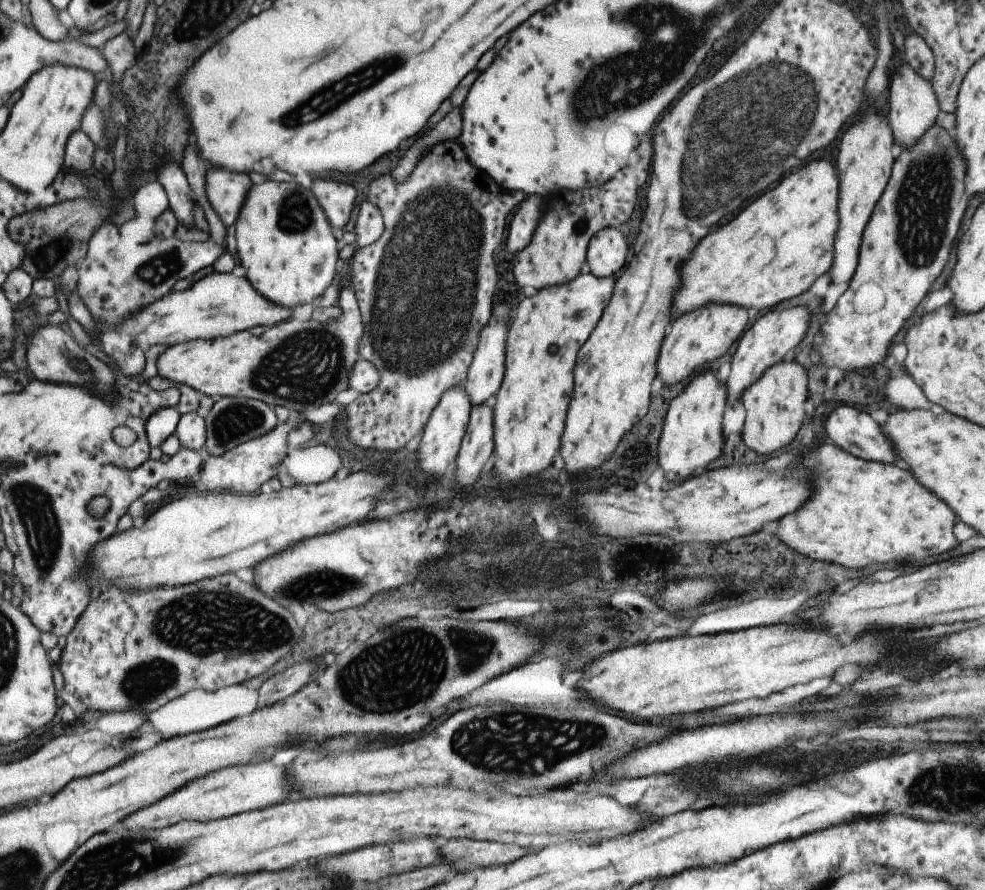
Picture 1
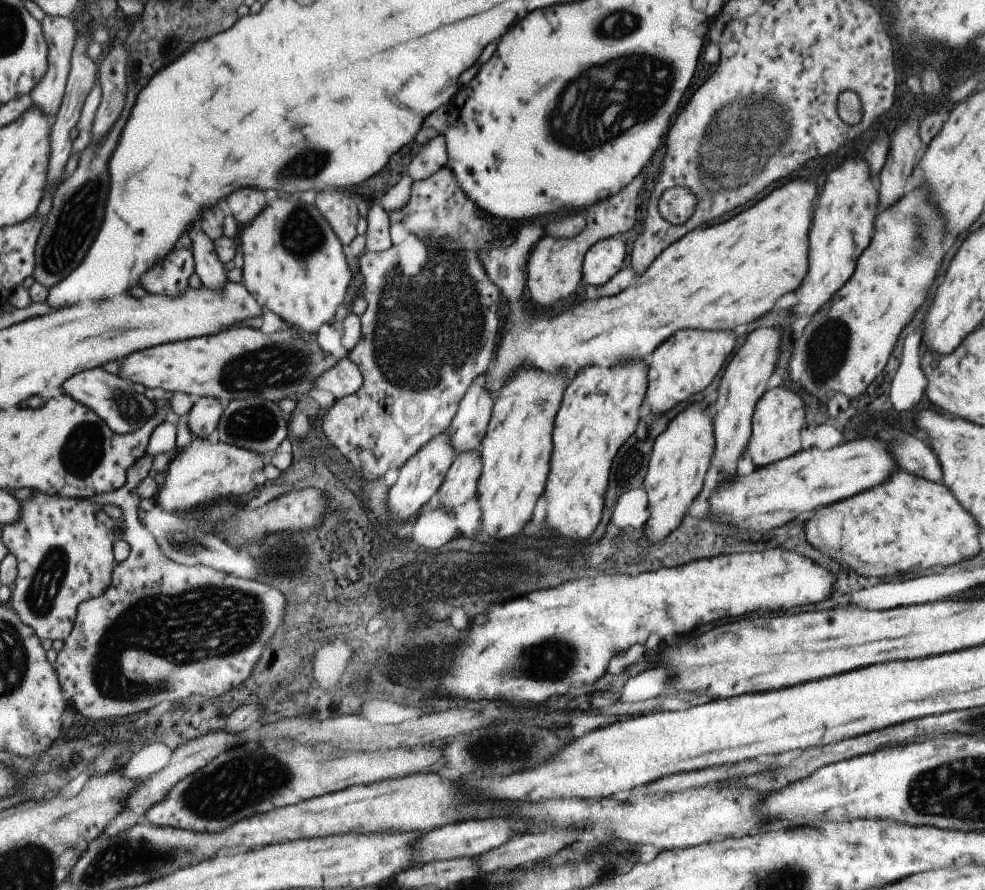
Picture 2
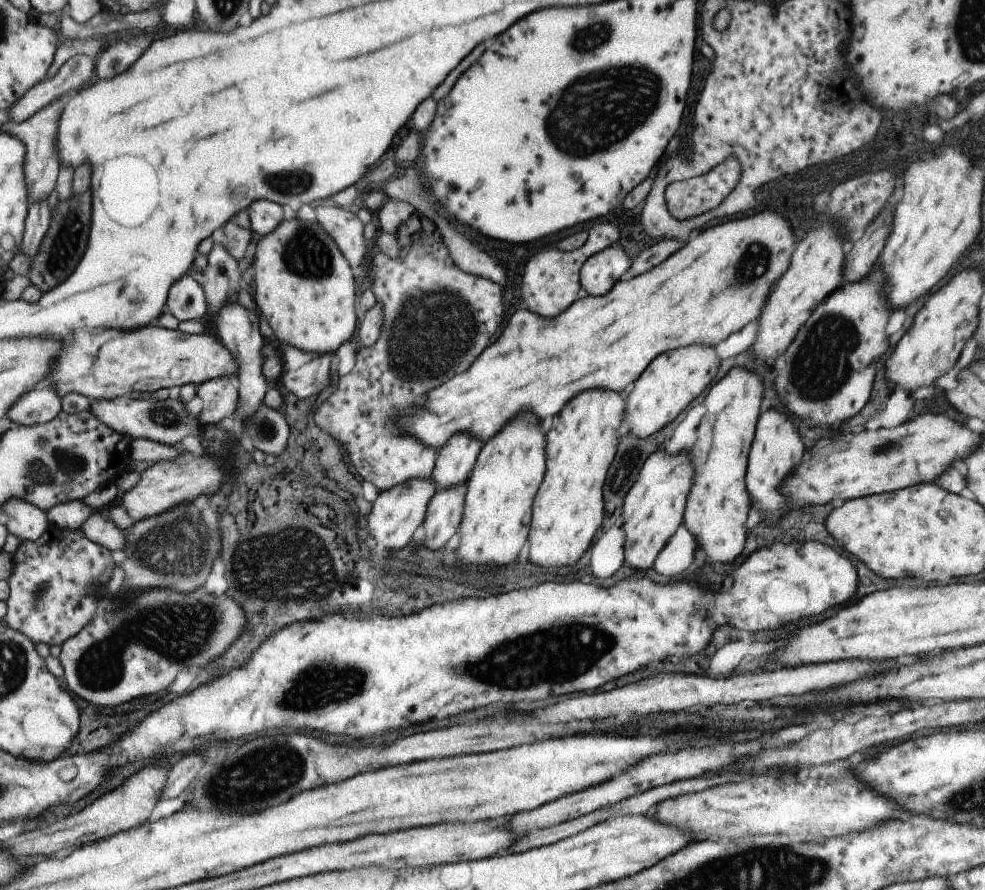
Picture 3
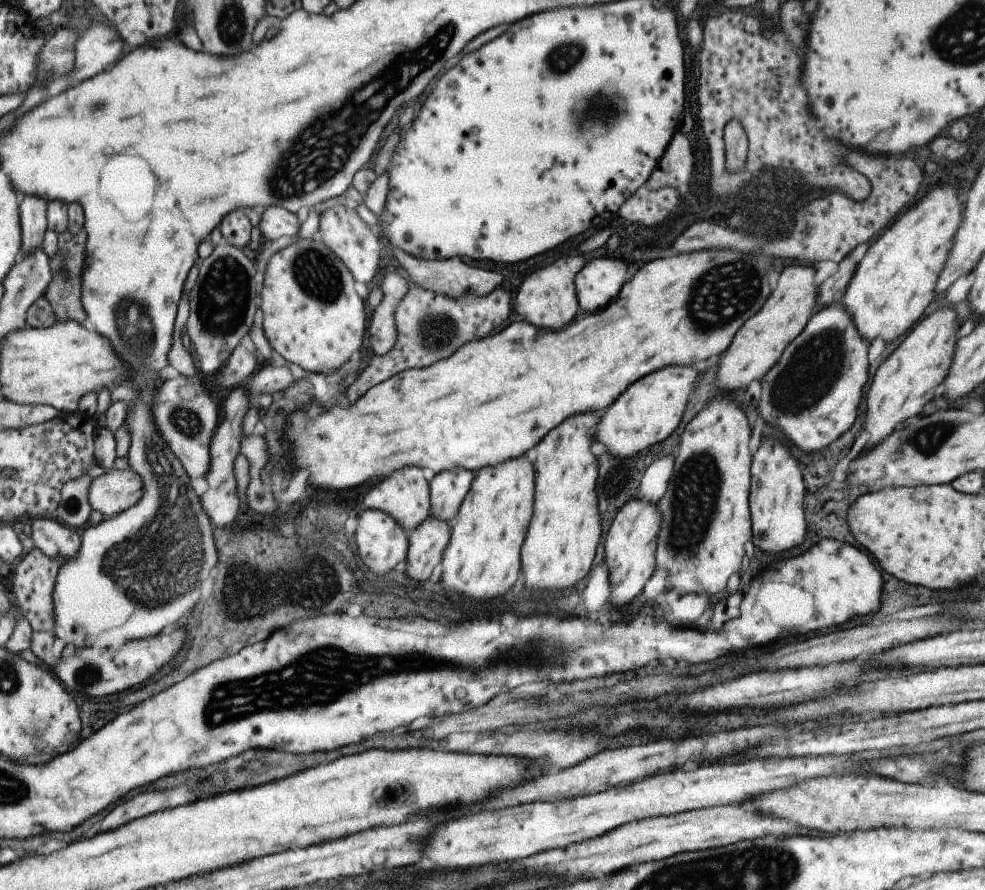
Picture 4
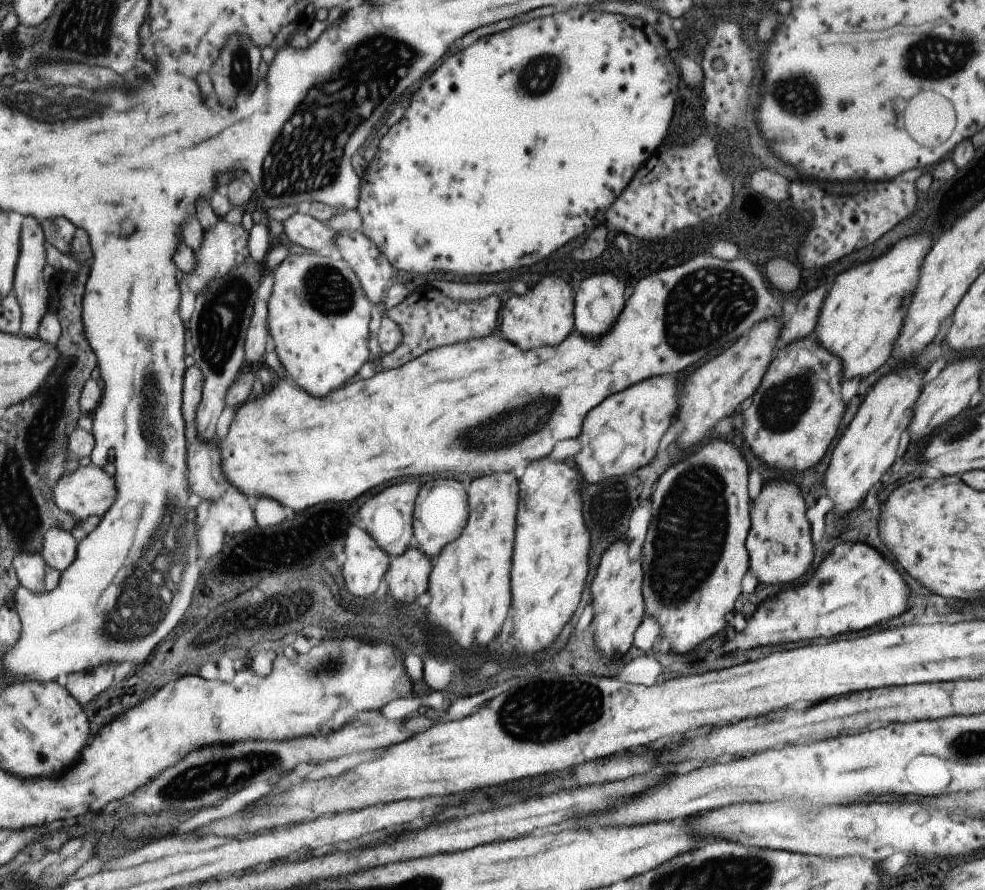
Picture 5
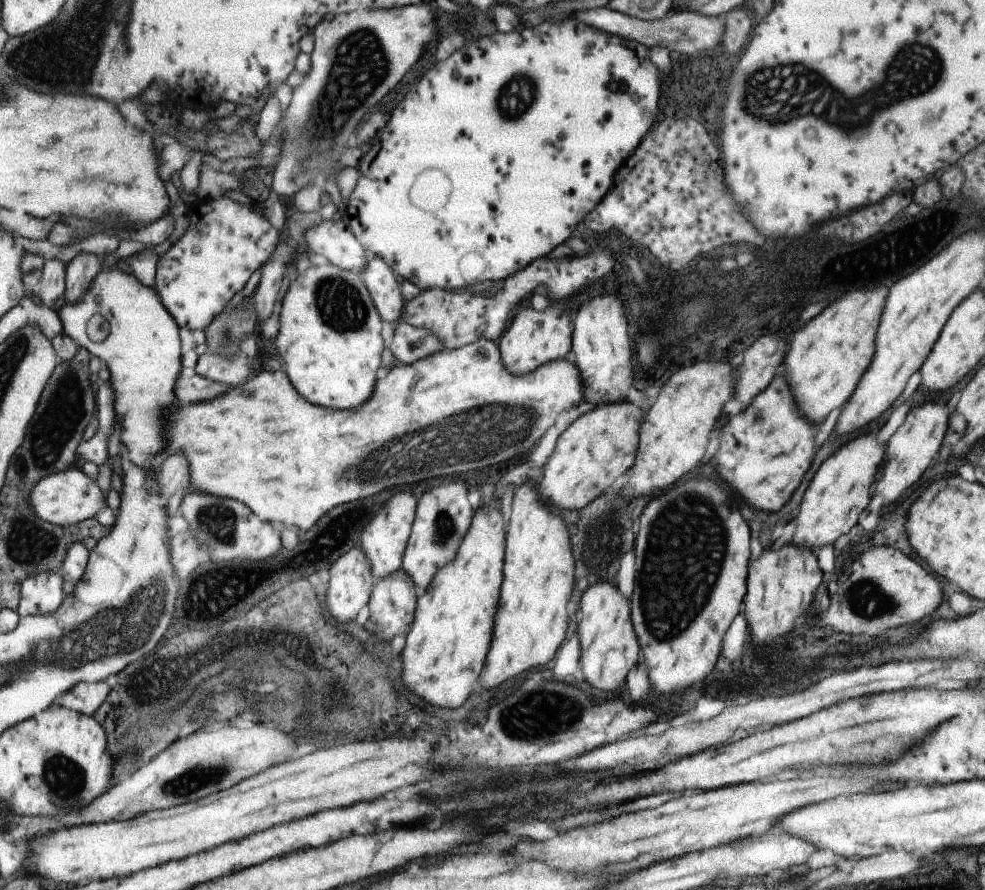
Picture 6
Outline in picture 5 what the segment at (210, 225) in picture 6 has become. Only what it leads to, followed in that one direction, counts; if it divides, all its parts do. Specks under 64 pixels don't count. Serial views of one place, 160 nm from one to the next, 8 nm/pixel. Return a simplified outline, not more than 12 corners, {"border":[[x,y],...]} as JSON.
{"border":[[221,217],[181,281],[197,296],[248,255],[248,234]]}

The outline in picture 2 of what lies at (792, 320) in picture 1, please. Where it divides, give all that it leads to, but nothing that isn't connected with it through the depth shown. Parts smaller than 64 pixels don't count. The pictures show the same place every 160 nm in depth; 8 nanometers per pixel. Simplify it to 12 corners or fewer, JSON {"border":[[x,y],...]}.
{"border":[[779,326],[746,335],[713,404],[711,464],[733,474],[779,356]]}

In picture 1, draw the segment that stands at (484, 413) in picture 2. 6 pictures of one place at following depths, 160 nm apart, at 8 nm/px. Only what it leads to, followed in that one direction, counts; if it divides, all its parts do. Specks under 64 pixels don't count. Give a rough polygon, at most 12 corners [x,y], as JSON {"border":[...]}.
{"border":[[509,296],[492,304],[463,390],[489,402],[503,378]]}

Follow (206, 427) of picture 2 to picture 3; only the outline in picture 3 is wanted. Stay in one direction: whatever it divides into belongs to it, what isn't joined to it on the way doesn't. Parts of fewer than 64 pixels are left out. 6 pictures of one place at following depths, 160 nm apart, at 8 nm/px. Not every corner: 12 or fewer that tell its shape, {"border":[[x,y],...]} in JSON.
{"border":[[215,379],[197,387],[204,426],[235,412],[236,382]]}

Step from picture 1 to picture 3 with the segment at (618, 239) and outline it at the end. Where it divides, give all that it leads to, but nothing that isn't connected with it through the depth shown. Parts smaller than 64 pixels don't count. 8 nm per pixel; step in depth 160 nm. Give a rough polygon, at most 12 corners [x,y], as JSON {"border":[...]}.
{"border":[[610,245],[580,268],[581,288],[605,294],[625,274],[629,260]]}

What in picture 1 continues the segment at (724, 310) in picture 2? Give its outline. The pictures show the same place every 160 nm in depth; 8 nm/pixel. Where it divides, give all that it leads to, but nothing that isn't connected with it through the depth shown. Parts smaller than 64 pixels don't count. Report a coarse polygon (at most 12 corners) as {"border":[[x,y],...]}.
{"border":[[834,160],[705,236],[673,312],[765,310],[831,266]]}

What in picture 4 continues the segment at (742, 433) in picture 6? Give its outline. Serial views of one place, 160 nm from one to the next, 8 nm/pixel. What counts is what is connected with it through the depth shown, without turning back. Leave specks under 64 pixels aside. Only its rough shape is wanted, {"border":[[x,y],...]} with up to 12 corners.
{"border":[[819,308],[762,376],[761,417],[805,452],[857,418],[869,342]]}

